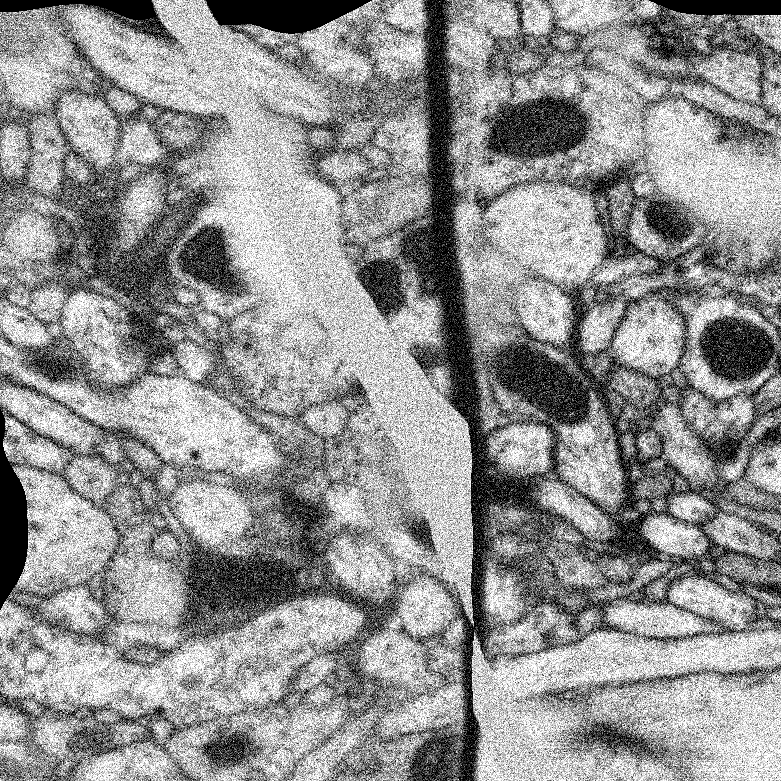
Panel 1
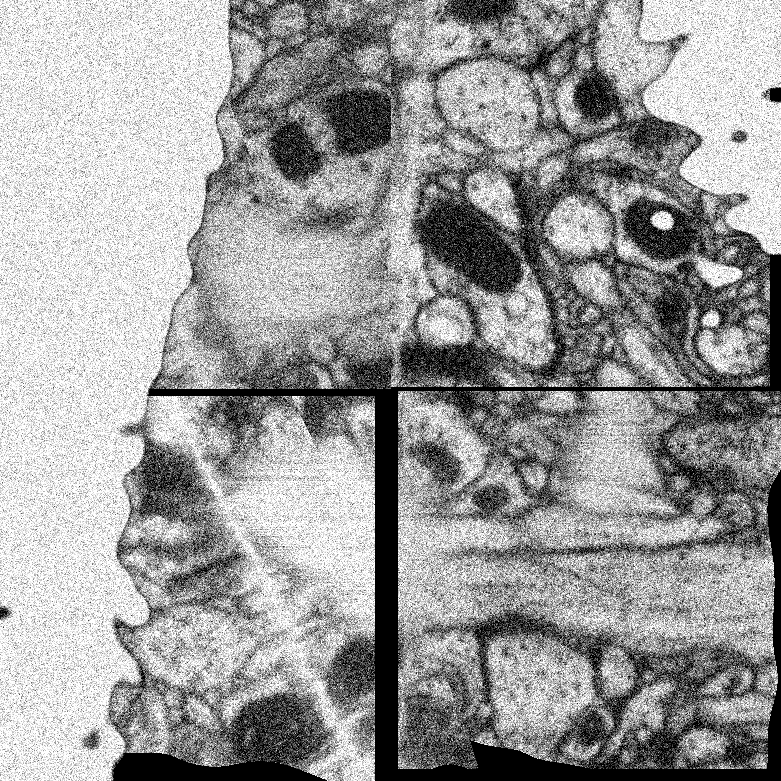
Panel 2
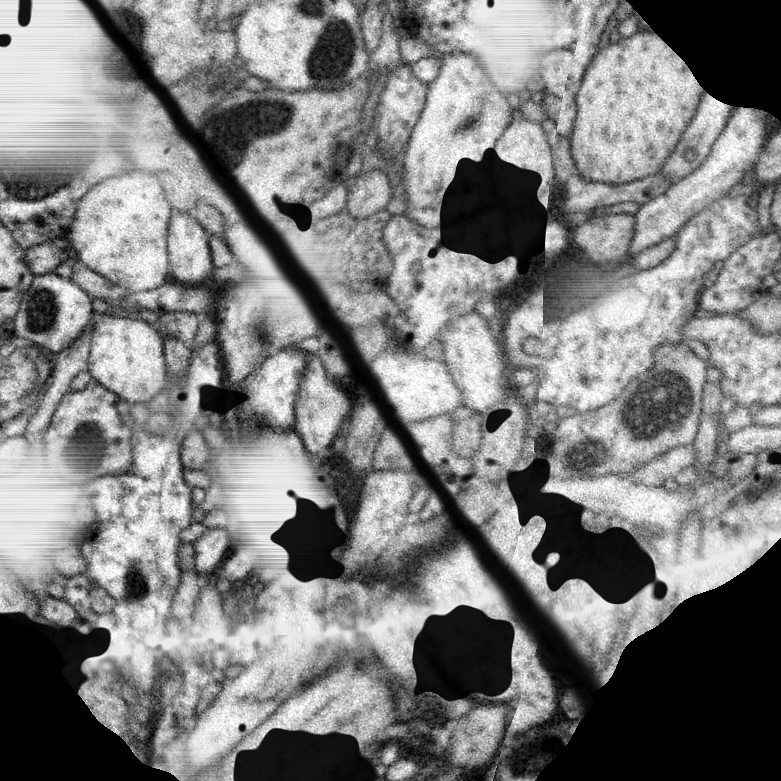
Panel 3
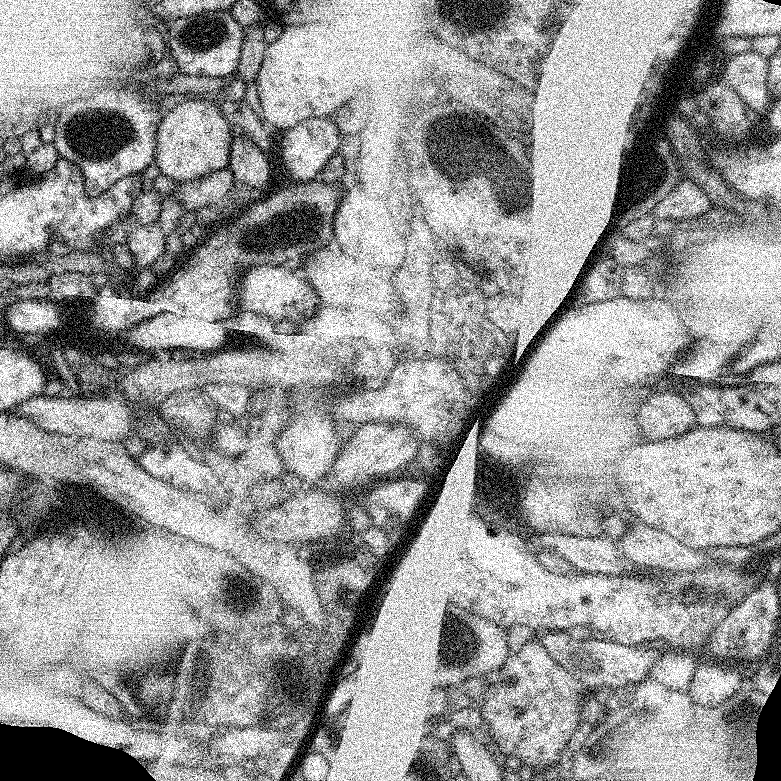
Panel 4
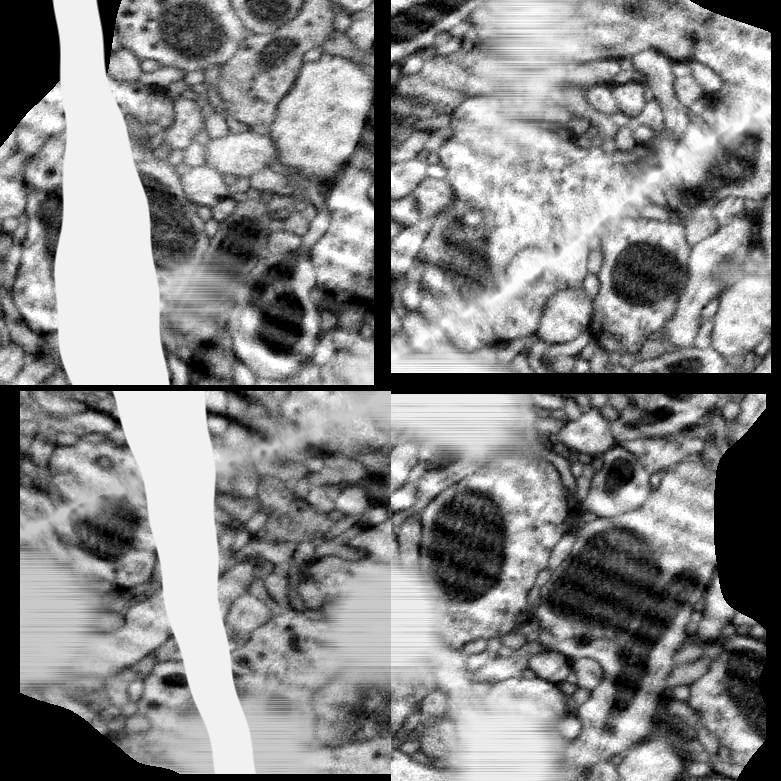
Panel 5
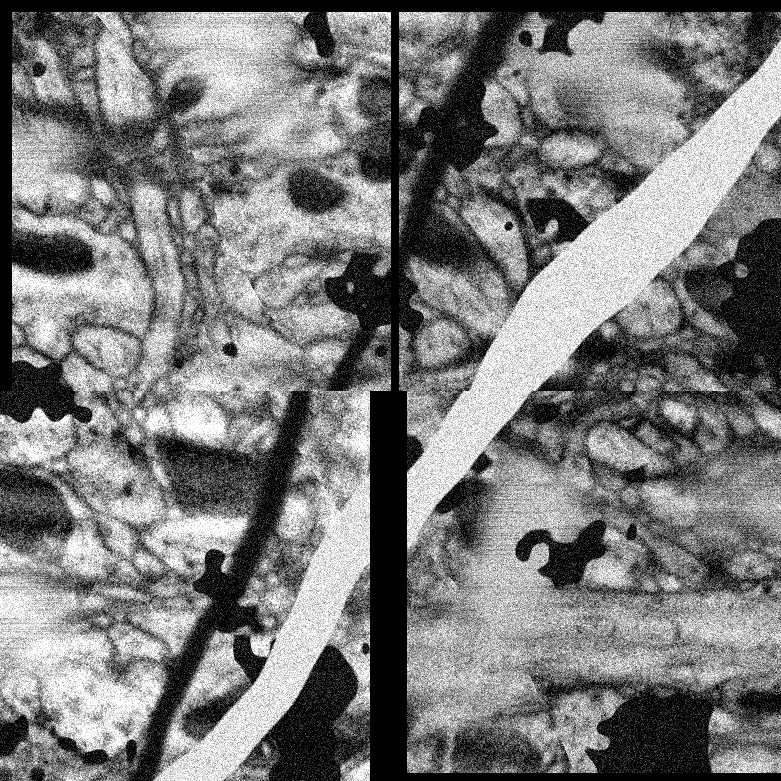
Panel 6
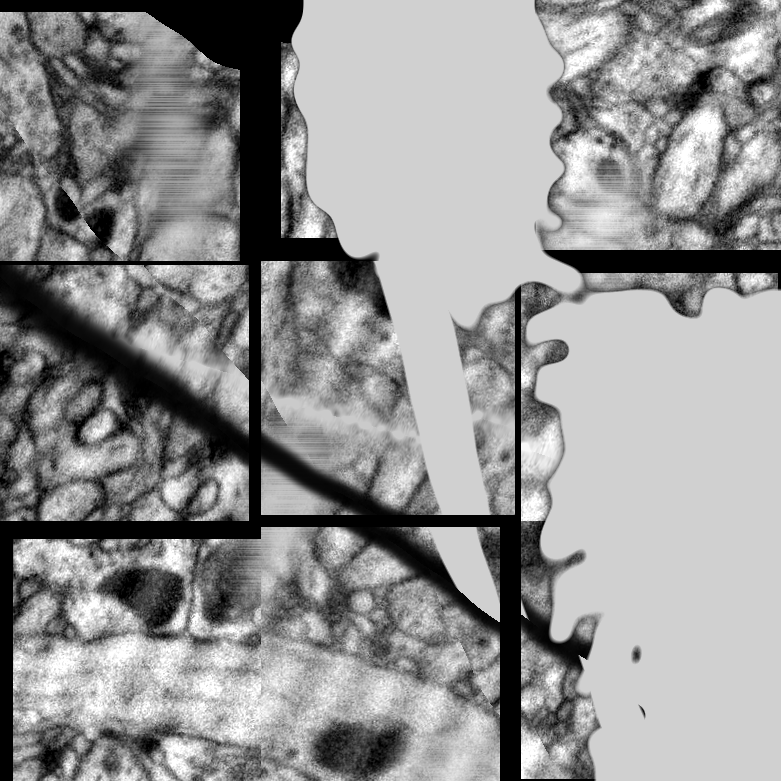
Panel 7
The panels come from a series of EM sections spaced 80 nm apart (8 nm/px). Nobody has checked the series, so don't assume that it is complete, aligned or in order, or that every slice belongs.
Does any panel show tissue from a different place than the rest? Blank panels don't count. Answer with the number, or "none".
5

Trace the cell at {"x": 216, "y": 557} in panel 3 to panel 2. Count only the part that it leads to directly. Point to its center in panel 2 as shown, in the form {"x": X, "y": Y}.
{"x": 613, "y": 376}

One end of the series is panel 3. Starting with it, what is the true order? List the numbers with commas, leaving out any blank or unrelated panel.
3, 4, 1, 2, 6, 7

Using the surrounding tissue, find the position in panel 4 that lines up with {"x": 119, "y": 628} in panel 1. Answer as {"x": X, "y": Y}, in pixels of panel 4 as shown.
{"x": 587, "y": 548}

